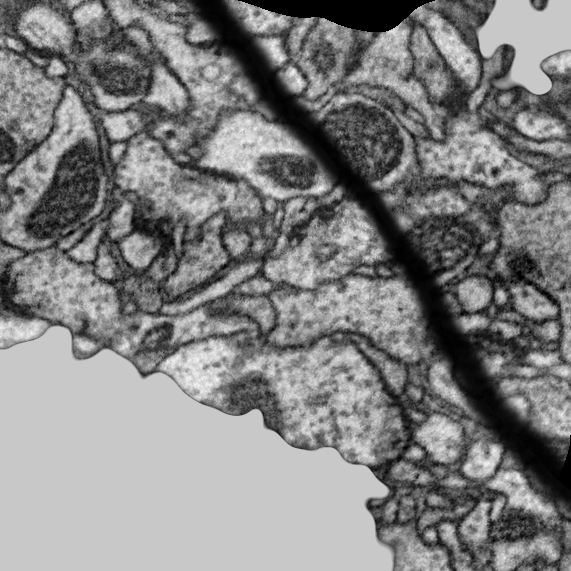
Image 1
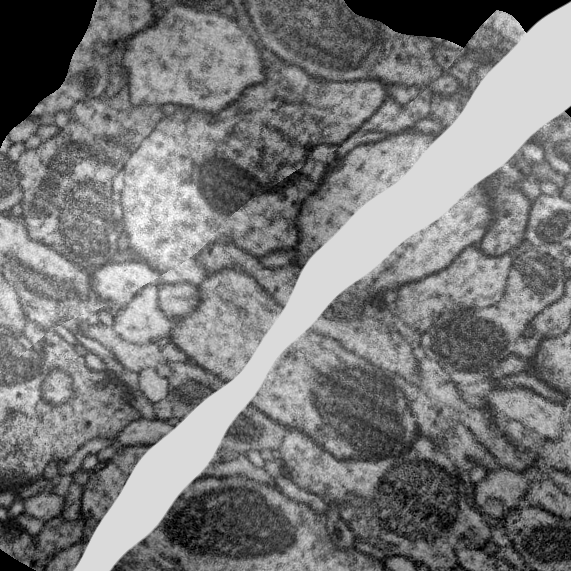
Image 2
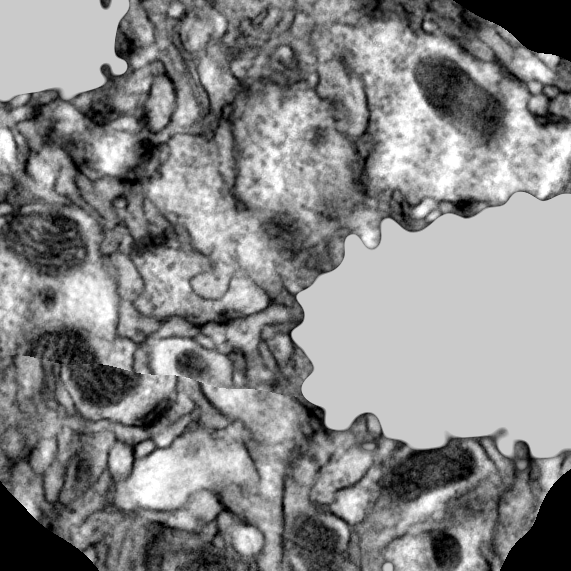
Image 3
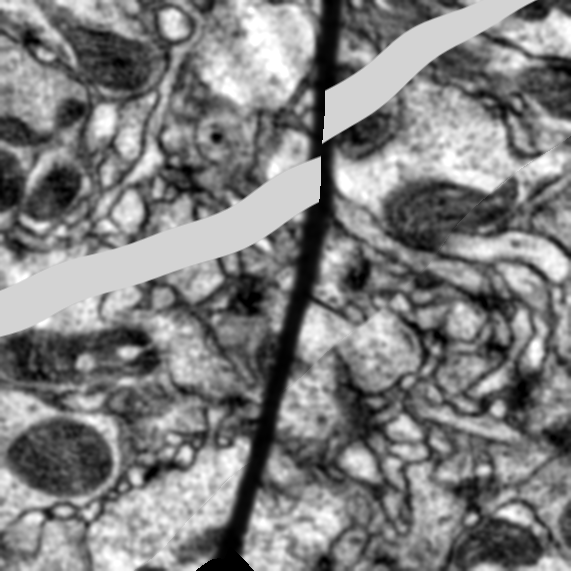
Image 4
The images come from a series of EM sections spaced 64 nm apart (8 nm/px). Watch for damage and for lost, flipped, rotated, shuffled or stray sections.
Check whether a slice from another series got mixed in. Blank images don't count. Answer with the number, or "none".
2

